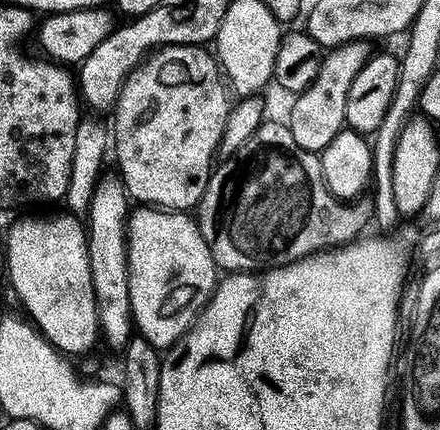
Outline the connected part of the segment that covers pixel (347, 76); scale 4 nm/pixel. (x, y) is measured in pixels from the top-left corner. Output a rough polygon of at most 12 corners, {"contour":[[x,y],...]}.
{"contour":[[359,40],[330,49],[294,97],[289,127],[322,154],[347,128],[349,90],[373,55]]}

